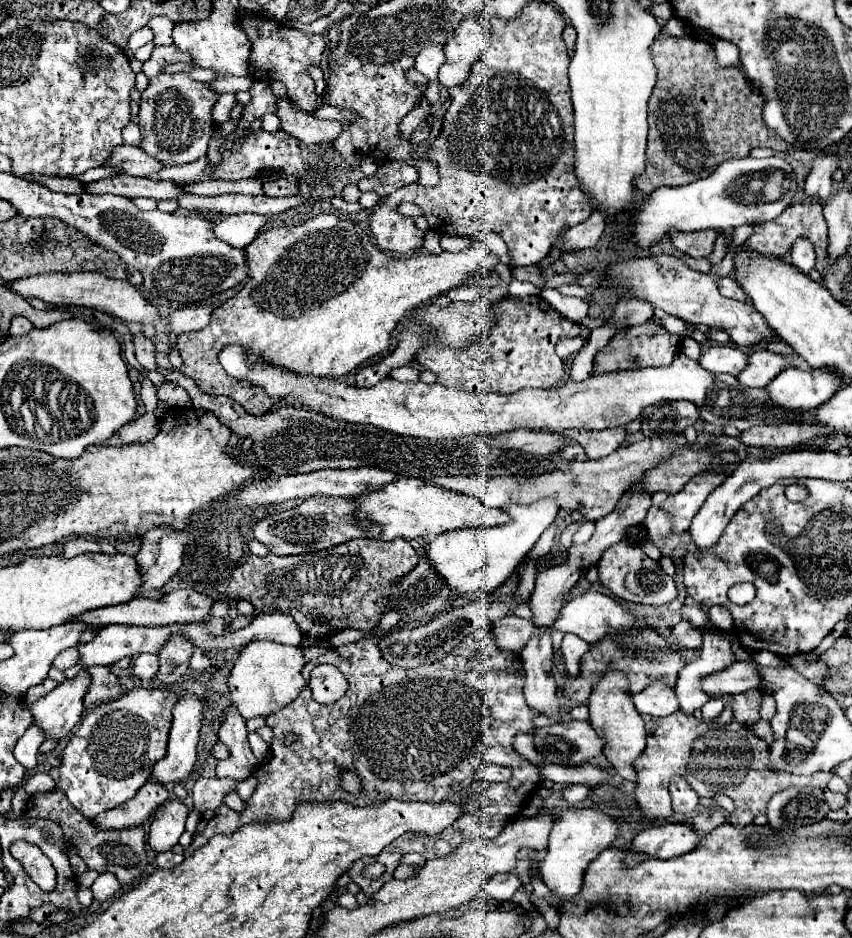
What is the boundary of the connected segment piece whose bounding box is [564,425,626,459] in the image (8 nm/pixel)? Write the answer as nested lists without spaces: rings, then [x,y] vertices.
[[[626,425],[616,429],[602,429],[602,431],[586,431],[586,429],[568,429],[566,437],[576,439],[584,449],[588,459],[602,459],[614,453],[626,439]]]

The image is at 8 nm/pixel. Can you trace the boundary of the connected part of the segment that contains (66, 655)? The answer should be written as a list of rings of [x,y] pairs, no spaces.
[[[70,649],[70,651],[62,651],[56,659],[54,659],[54,669],[58,671],[66,671],[68,667],[76,665],[76,649]]]

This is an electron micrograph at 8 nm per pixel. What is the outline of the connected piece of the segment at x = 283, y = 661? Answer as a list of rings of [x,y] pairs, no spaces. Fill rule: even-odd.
[[[252,641],[244,645],[228,679],[232,701],[240,709],[240,715],[244,719],[252,719],[258,715],[266,717],[286,707],[292,699],[296,699],[296,695],[306,685],[300,673],[304,665],[306,661],[300,645],[294,647],[294,645],[280,645],[272,641]]]

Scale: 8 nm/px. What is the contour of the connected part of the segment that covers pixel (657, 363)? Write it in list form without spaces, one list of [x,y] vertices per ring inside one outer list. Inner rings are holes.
[[[650,319],[642,325],[628,327],[618,331],[610,343],[596,353],[594,359],[594,371],[596,373],[608,373],[618,369],[634,369],[634,367],[664,367],[674,361],[674,357],[680,351],[680,339],[676,339],[674,333],[670,333],[660,319]]]

